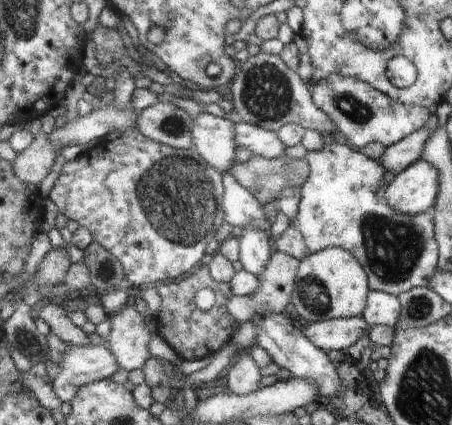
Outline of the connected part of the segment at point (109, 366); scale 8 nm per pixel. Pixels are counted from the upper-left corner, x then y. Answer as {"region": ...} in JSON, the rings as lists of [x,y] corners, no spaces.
{"region":[[[67,343],[67,351],[60,365],[62,366],[62,373],[57,380],[53,381],[54,391],[63,402],[71,403],[78,397],[83,387],[110,379],[120,369],[119,363],[116,362],[115,355],[110,348],[92,346],[91,344],[81,346]]]}

